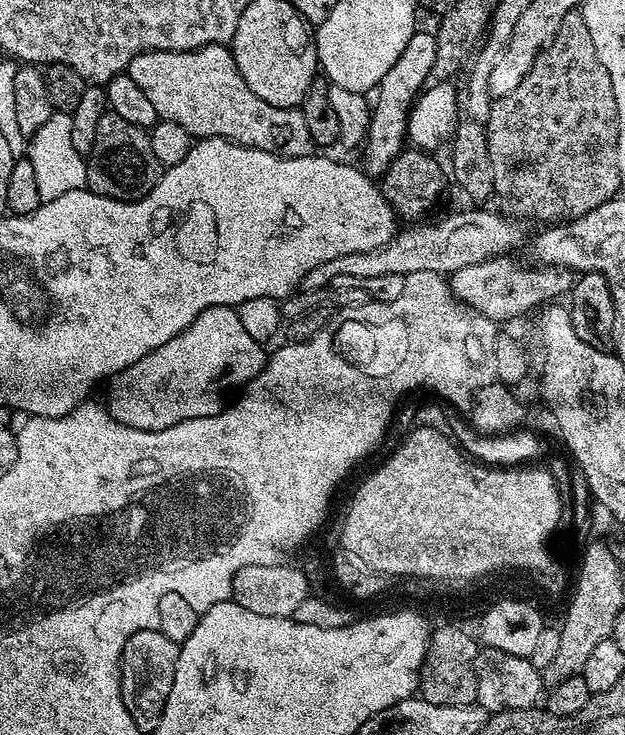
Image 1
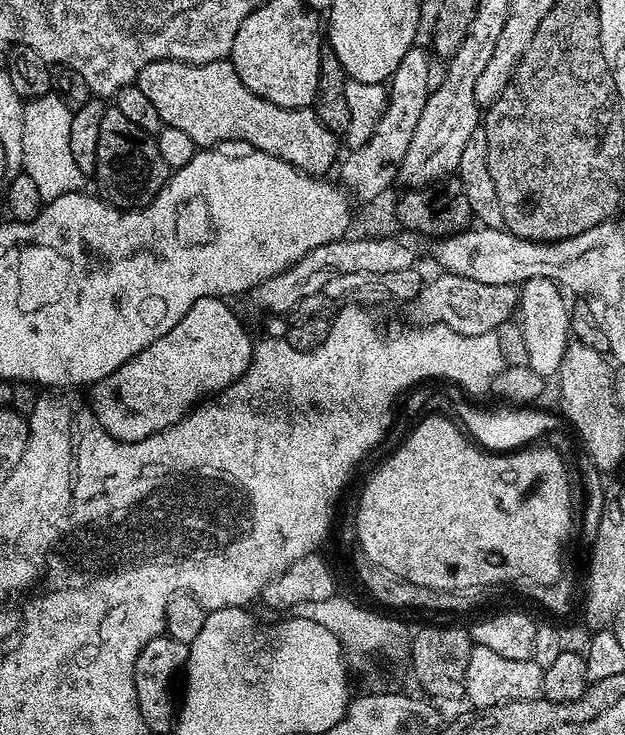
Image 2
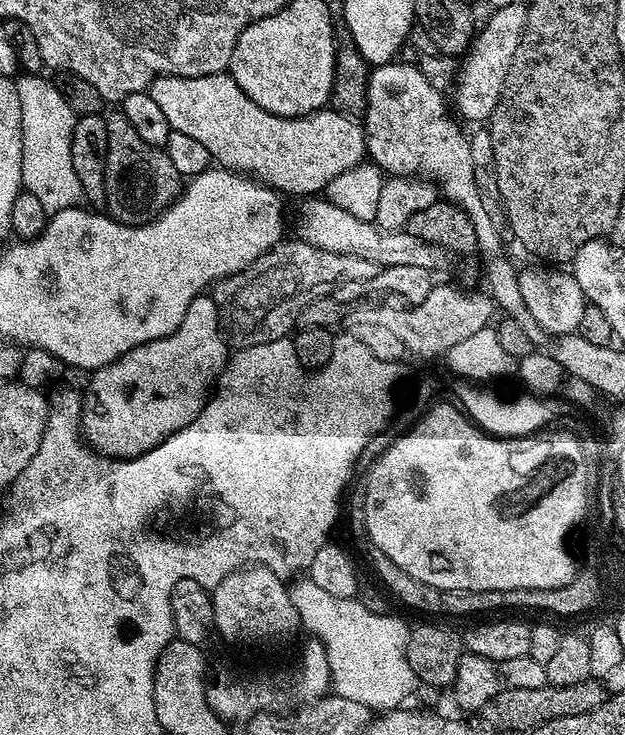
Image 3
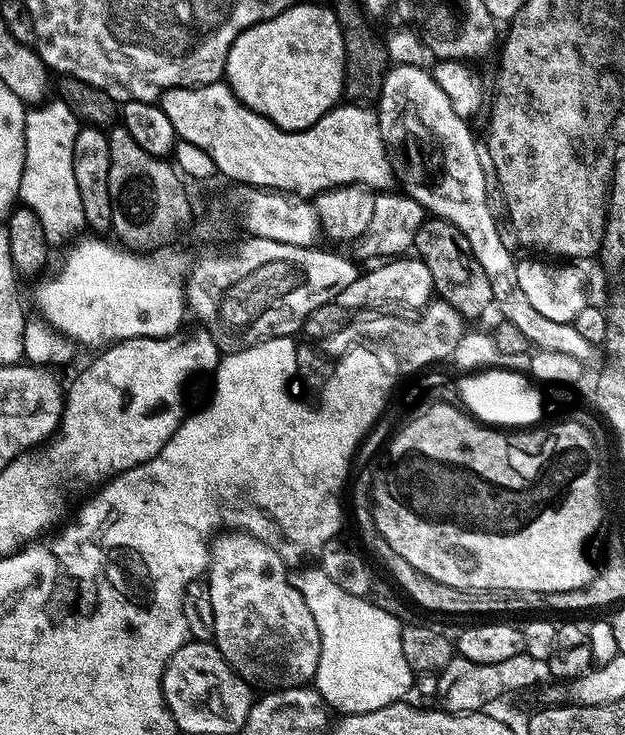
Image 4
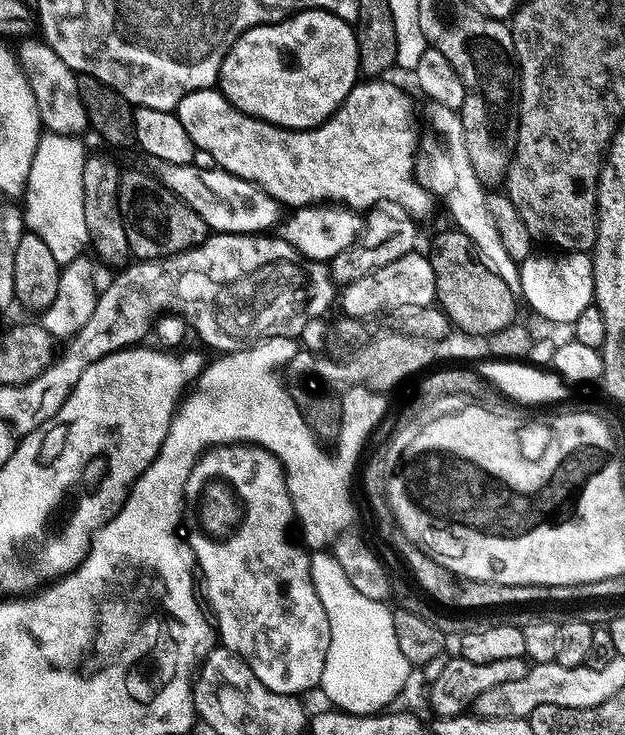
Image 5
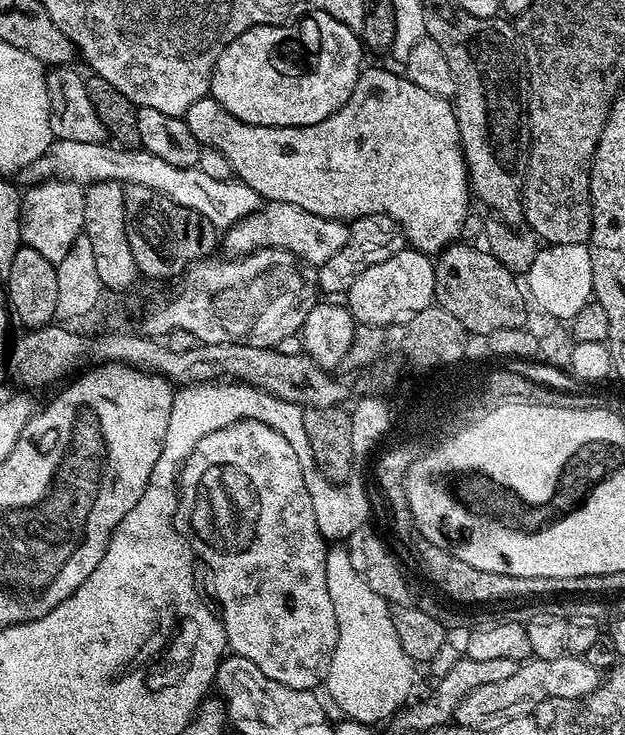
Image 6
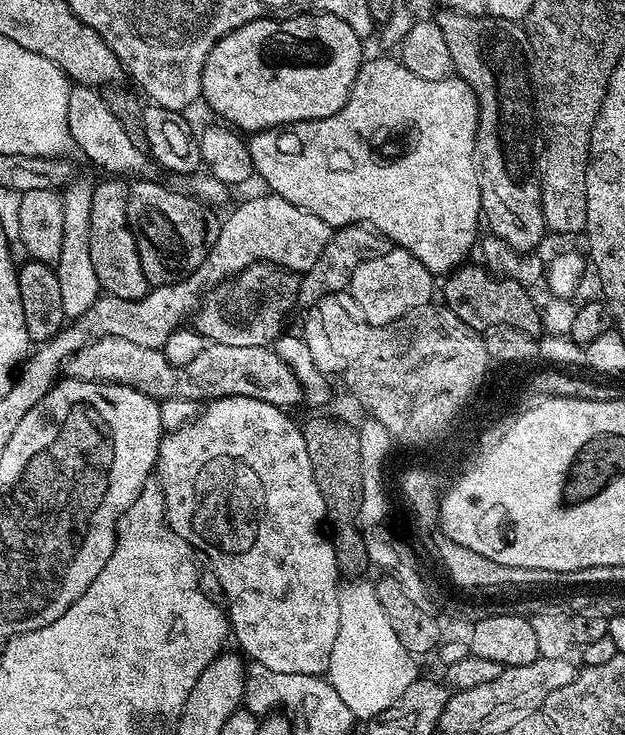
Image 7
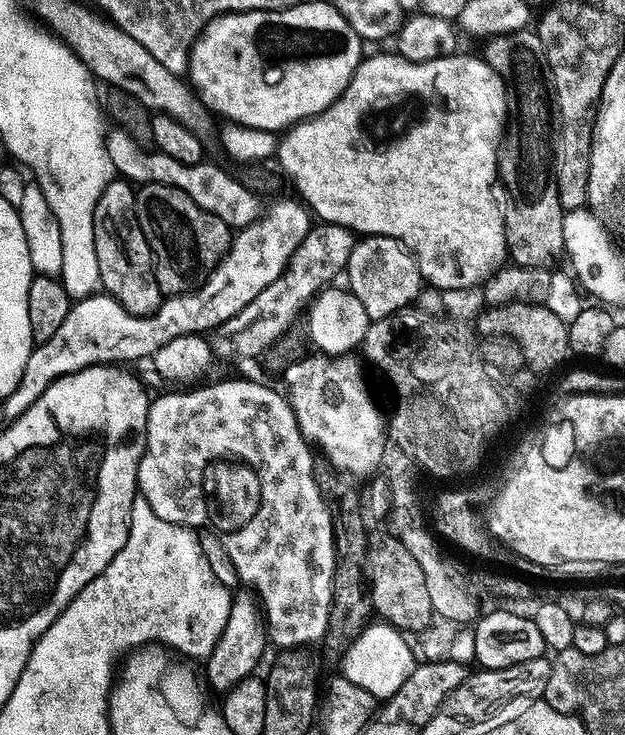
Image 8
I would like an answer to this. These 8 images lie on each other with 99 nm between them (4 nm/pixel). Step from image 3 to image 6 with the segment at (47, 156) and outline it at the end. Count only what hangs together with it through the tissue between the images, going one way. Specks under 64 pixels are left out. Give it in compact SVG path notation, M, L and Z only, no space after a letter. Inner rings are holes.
M65 179L33 183L20 201L20 238L27 247L38 250L42 258L57 265L70 254L70 246L84 231L84 188Z

